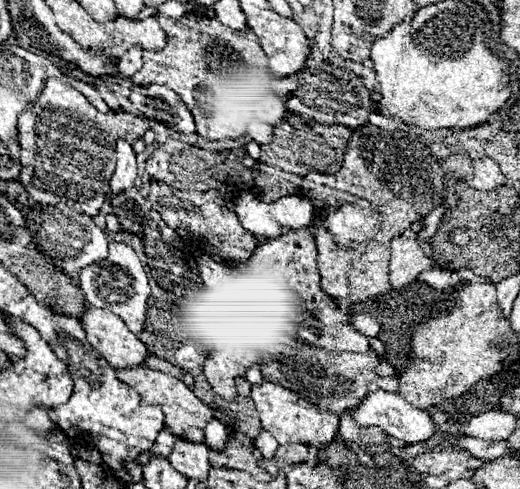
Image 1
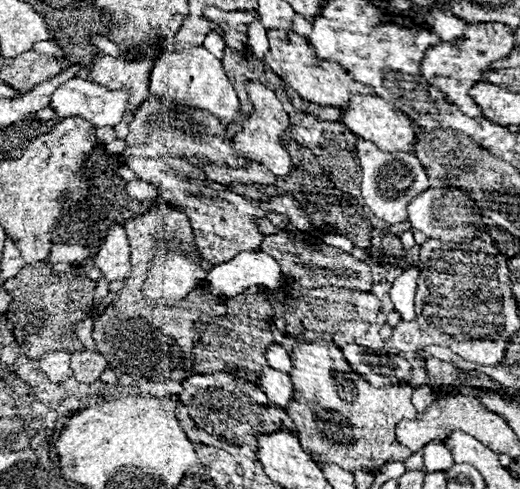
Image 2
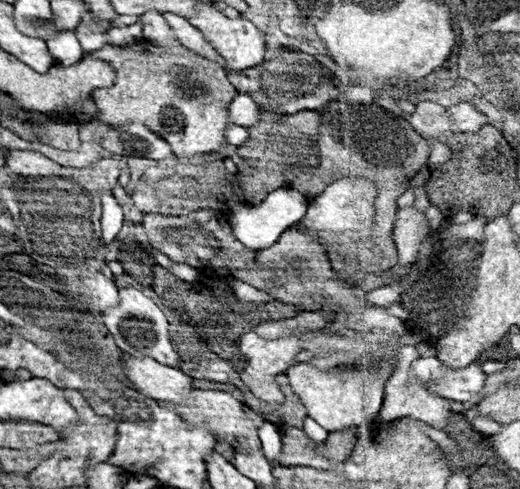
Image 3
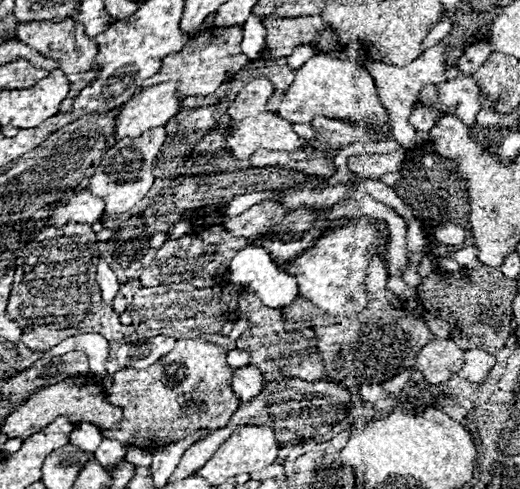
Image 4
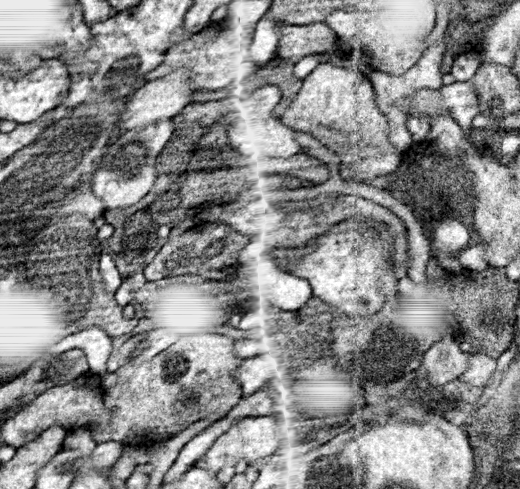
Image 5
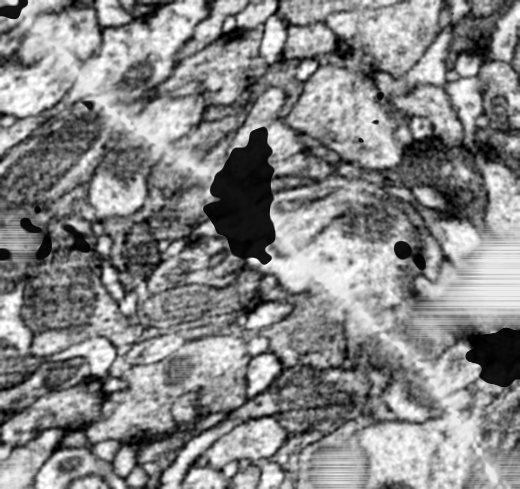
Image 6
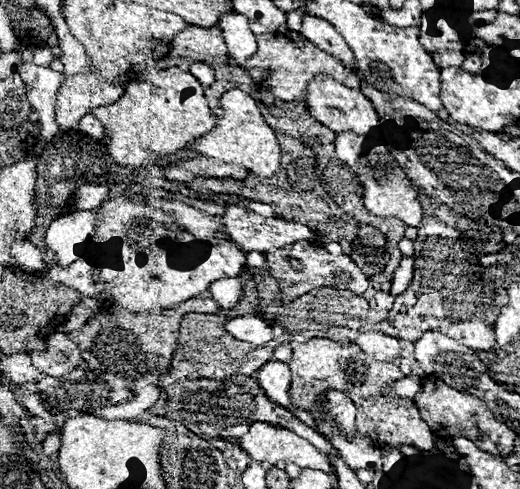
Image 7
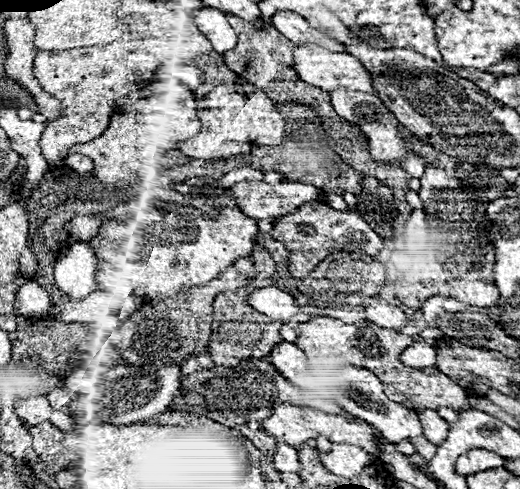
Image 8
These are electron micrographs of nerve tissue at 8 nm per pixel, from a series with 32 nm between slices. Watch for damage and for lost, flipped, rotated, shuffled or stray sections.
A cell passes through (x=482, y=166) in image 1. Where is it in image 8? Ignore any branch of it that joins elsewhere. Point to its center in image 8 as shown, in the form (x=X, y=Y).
(x=34, y=411)

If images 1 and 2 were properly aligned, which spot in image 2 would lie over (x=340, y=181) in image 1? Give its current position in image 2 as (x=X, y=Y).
(x=193, y=316)

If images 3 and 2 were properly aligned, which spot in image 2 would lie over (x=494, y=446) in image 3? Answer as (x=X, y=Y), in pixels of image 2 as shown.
(x=45, y=29)

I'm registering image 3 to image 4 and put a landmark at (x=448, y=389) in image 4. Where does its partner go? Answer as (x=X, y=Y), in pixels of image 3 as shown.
(x=436, y=95)

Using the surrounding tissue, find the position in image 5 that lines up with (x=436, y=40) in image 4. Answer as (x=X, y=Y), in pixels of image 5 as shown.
(x=430, y=49)

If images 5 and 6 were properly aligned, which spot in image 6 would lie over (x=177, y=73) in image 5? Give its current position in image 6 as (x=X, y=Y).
(x=187, y=88)

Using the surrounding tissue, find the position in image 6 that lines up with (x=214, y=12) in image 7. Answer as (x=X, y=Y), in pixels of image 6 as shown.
(x=296, y=9)

